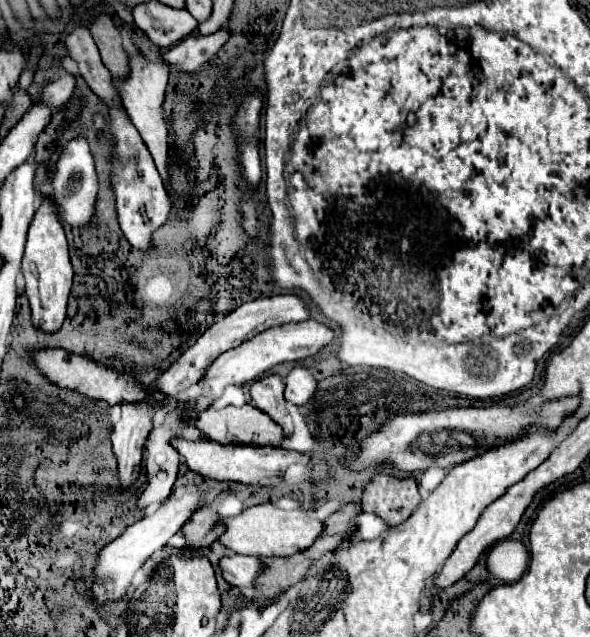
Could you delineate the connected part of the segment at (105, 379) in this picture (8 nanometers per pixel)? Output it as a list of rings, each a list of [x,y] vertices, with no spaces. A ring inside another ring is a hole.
[[[42,349],[42,351],[36,351],[32,353],[34,357],[34,363],[36,367],[56,385],[60,387],[66,387],[66,389],[76,389],[80,391],[82,395],[90,397],[90,399],[100,399],[100,401],[106,401],[108,405],[118,405],[118,403],[136,403],[136,401],[142,401],[144,399],[144,389],[140,389],[136,385],[134,379],[130,379],[130,375],[118,375],[116,371],[112,369],[106,369],[86,357],[80,357],[80,355],[74,355],[74,353],[68,353],[64,349]]]

